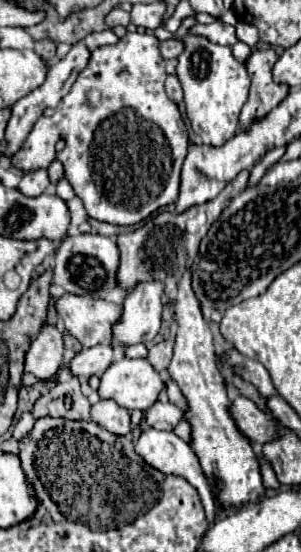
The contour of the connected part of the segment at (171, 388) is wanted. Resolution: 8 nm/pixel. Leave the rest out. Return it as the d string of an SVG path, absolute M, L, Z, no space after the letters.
M165 376L165 392L167 392L169 402L173 402L175 406L179 406L181 410L185 410L185 408L187 408L187 402L185 402L185 398L183 398L183 394L181 394L179 386L177 386L169 376Z

